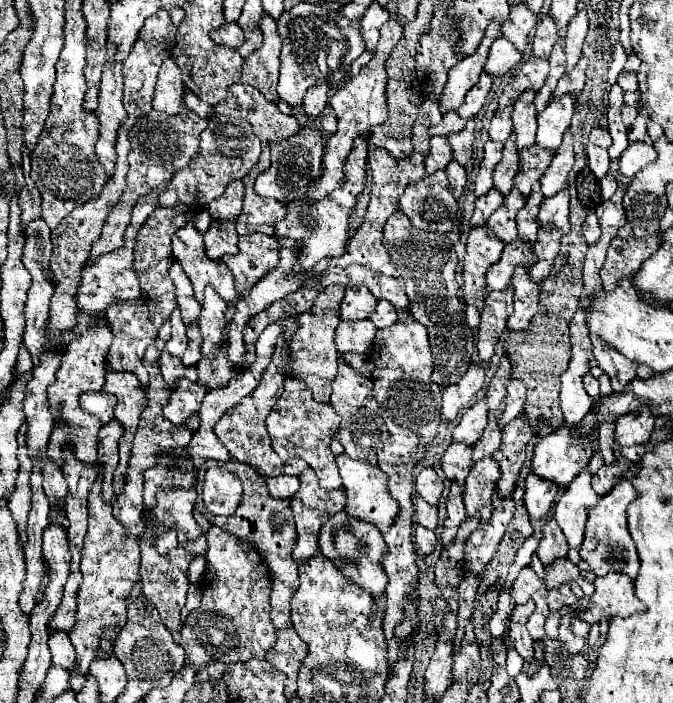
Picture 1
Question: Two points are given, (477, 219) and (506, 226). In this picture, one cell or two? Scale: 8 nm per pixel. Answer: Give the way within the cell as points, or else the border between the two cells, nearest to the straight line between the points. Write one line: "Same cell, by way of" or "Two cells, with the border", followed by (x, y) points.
Two cells, with the border (486, 225), (488, 218), (490, 218), (490, 216), (496, 210), (498, 210), (498, 208), (502, 206), (502, 204), (504, 203), (504, 197)

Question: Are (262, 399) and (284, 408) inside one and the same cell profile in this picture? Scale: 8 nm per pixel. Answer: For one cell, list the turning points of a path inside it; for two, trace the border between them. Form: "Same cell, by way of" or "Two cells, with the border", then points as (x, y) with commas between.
Two cells, with the border (285, 462), (272, 448), (271, 438), (266, 428), (266, 418), (270, 415), (274, 404), (284, 391), (286, 376)

